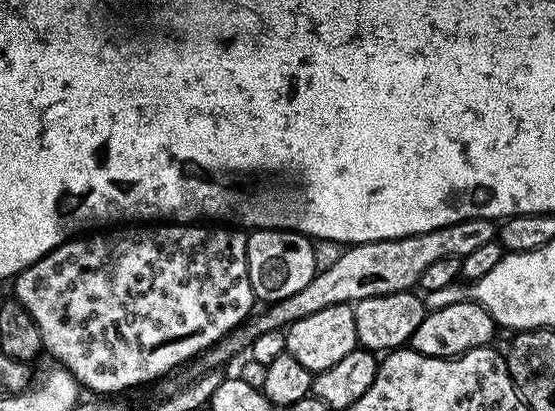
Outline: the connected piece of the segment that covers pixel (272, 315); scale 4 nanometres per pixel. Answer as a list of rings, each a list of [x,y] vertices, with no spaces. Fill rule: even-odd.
[[[468,218],[448,226],[440,226],[436,230],[401,236],[395,240],[370,240],[367,244],[347,247],[343,256],[328,270],[315,271],[312,282],[308,282],[308,286],[304,286],[300,294],[288,294],[288,298],[277,300],[275,304],[265,305],[262,311],[266,312],[259,311],[253,318],[247,319],[245,323],[235,328],[229,336],[219,340],[213,347],[207,348],[200,357],[200,363],[204,366],[202,368],[221,369],[223,367],[221,364],[228,363],[237,352],[245,353],[250,344],[256,338],[260,338],[260,334],[283,331],[289,328],[292,322],[300,322],[300,318],[308,318],[308,314],[316,314],[316,310],[324,310],[324,306],[353,305],[356,300],[372,298],[380,294],[409,292],[417,285],[420,274],[424,274],[424,270],[432,266],[432,262],[440,258],[471,256],[478,247],[495,239],[495,221]]]

